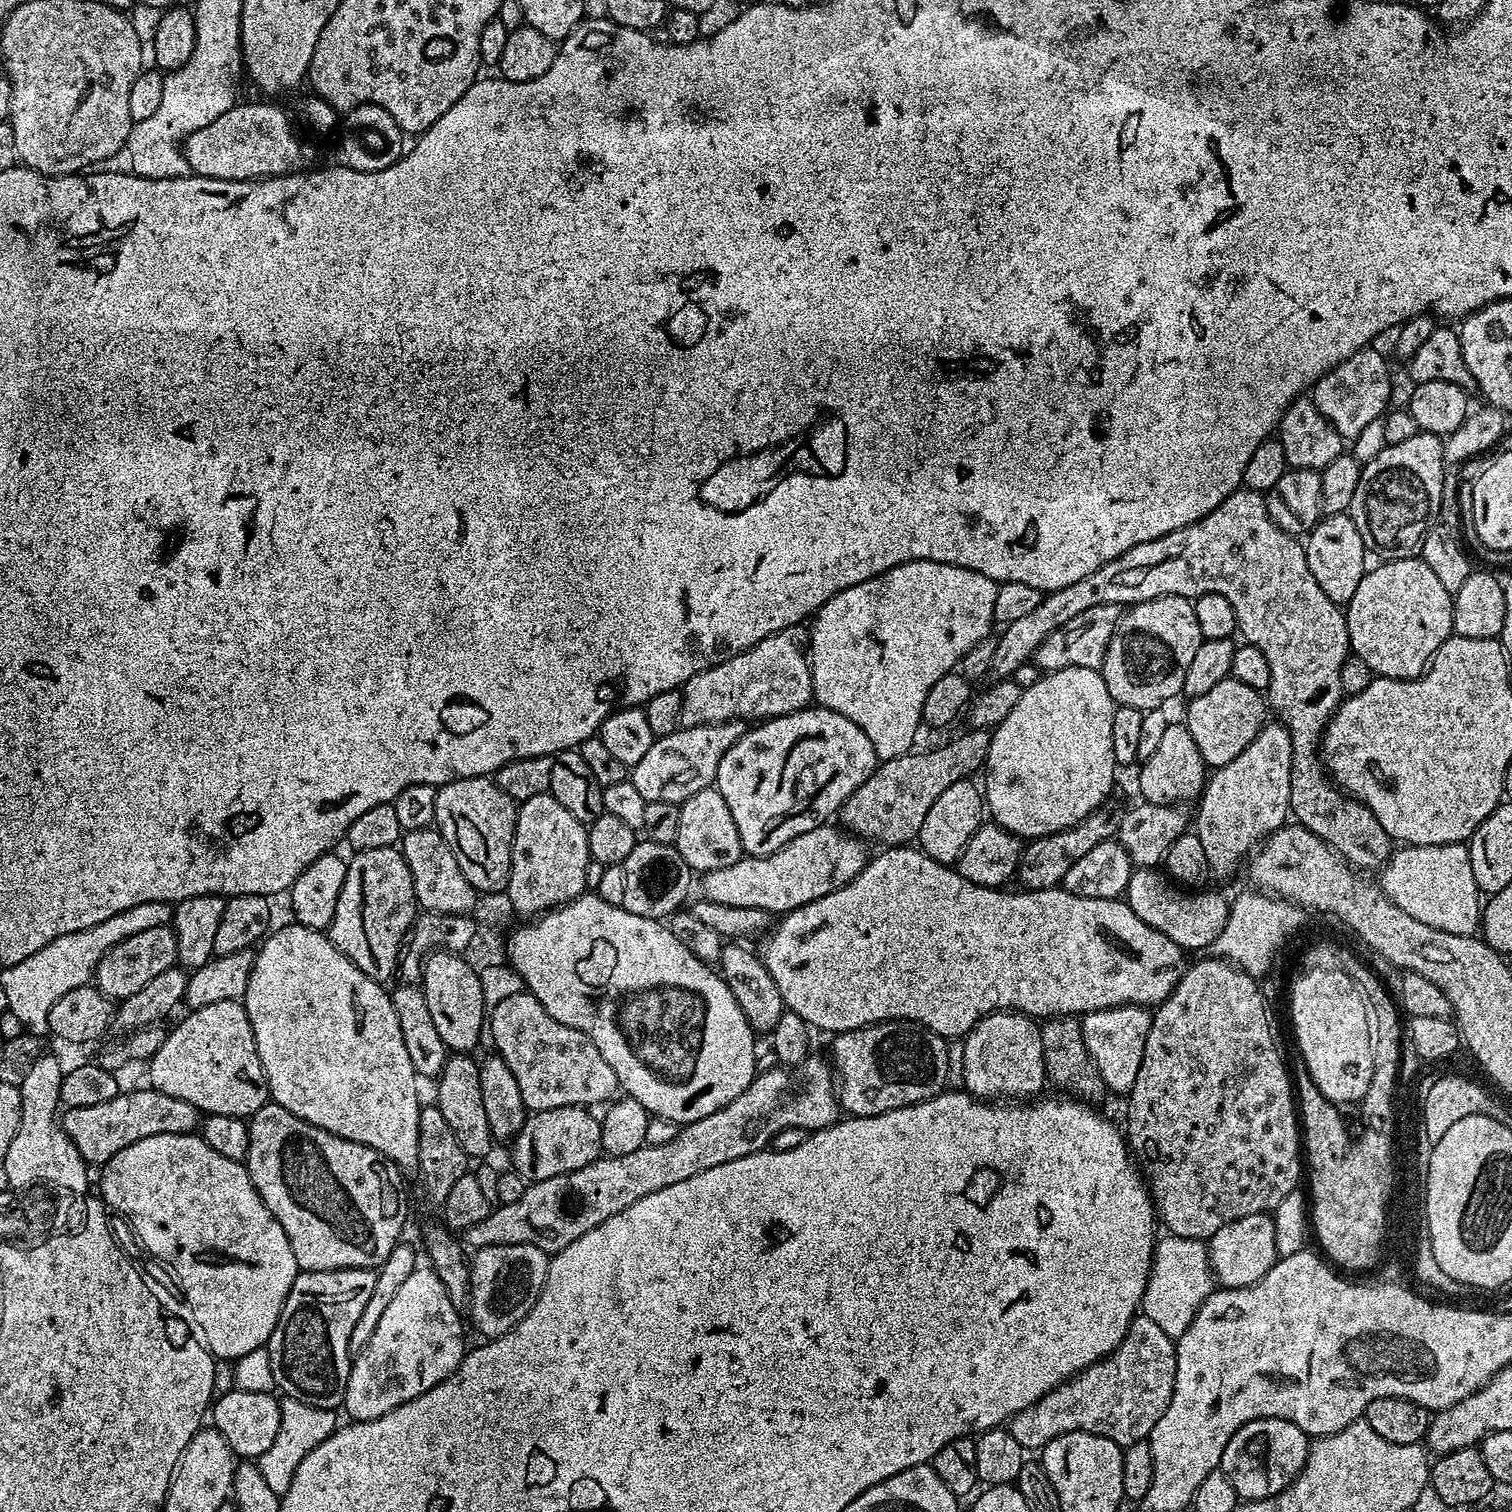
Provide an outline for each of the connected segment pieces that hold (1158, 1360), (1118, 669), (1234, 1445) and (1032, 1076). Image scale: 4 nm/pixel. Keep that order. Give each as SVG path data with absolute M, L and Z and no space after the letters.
M1137 1314L1130 1322L1122 1342L1109 1356L1081 1369L1056 1388L1051 1388L1026 1414L1007 1421L1006 1427L1016 1435L1025 1450L1043 1450L1054 1438L1071 1432L1089 1432L1117 1442L1123 1441L1124 1432L1128 1432L1128 1444L1147 1440L1150 1430L1154 1430L1154 1422L1158 1422L1158 1418L1162 1418L1168 1408L1168 1398L1174 1394L1175 1377L1176 1345L1173 1337L1162 1334L1160 1327L1150 1322L1150 1318Z
M1159 596L1131 605L1125 612L1128 613L1125 616L1123 613L1116 621L1116 628L1104 655L1102 675L1106 690L1110 690L1110 698L1117 705L1134 706L1143 713L1149 708L1164 708L1167 700L1183 693L1186 670L1190 670L1190 662L1194 662L1194 654L1202 639L1198 630L1198 618L1194 618L1194 603L1186 596Z
M1271 1416L1254 1422L1246 1422L1226 1442L1226 1450L1220 1459L1219 1471L1230 1478L1230 1486L1234 1486L1237 1497L1241 1501L1270 1498L1287 1488L1304 1469L1308 1457L1310 1437L1294 1422L1286 1422Z
M997 1010L984 1016L963 1037L964 1088L973 1097L1028 1096L1046 1084L1040 1024L1022 1012Z

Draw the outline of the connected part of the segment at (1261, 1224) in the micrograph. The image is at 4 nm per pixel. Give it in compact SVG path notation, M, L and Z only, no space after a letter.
M1266 1212L1250 1214L1222 1226L1222 1230L1208 1237L1206 1245L1212 1275L1225 1288L1245 1288L1258 1282L1278 1259L1275 1222Z

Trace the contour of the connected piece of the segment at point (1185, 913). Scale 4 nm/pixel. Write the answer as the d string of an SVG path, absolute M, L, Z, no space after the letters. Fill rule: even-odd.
M1136 868L1132 873L1126 902L1146 926L1154 926L1166 938L1185 950L1191 948L1208 948L1215 945L1222 926L1229 920L1229 901L1223 900L1216 892L1209 890L1181 890L1163 871L1156 868ZM1180 891L1180 892L1179 892Z

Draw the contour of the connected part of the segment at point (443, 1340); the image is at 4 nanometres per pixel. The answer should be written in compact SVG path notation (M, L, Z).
M428 1266L416 1267L410 1278L402 1282L390 1306L386 1306L382 1319L378 1321L378 1327L374 1329L374 1334L370 1334L370 1342L366 1342L366 1346L362 1346L360 1353L353 1359L342 1405L343 1411L348 1411L353 1421L377 1420L382 1418L382 1414L418 1398L447 1378L464 1361L466 1351L464 1328L460 1325L460 1316L456 1312L459 1312L458 1306L450 1302L446 1286L442 1286L438 1274Z

